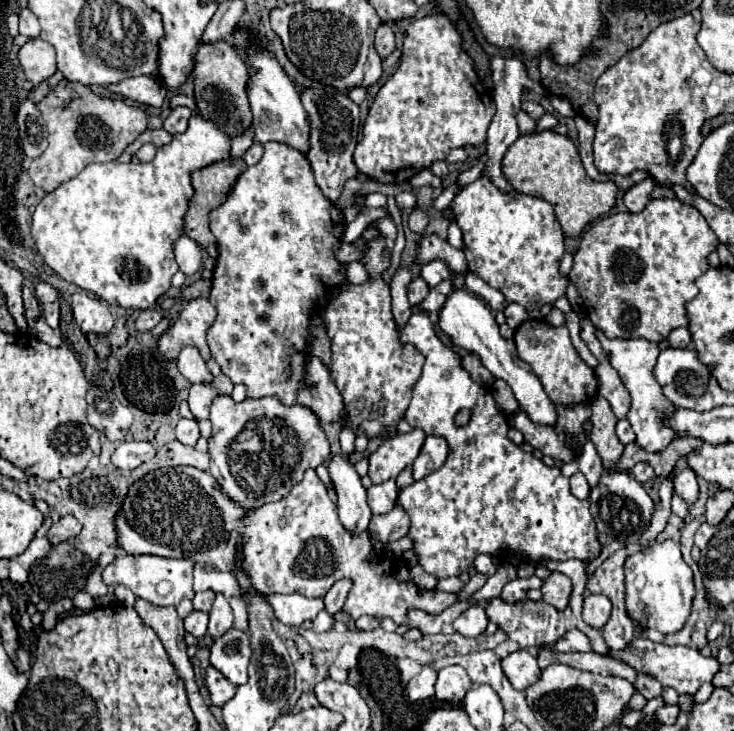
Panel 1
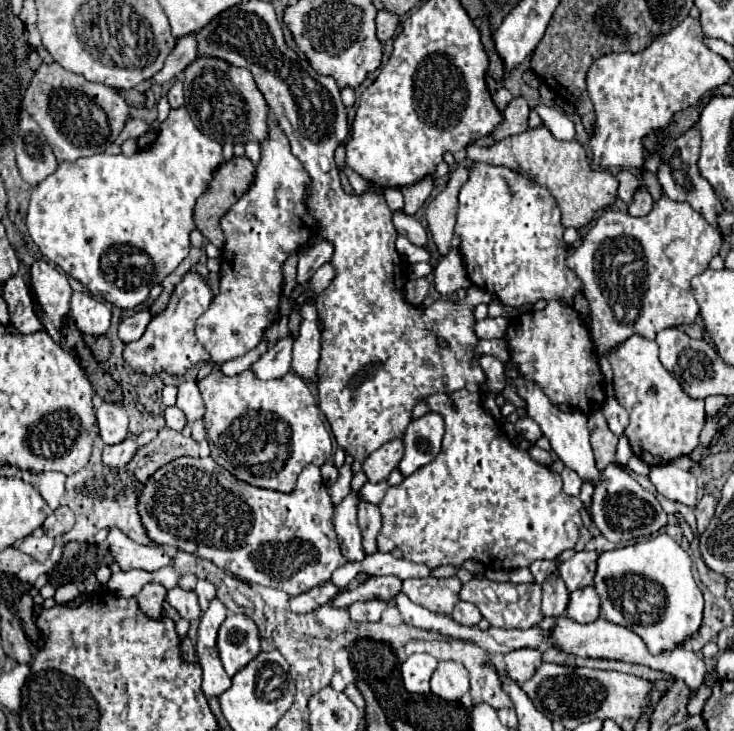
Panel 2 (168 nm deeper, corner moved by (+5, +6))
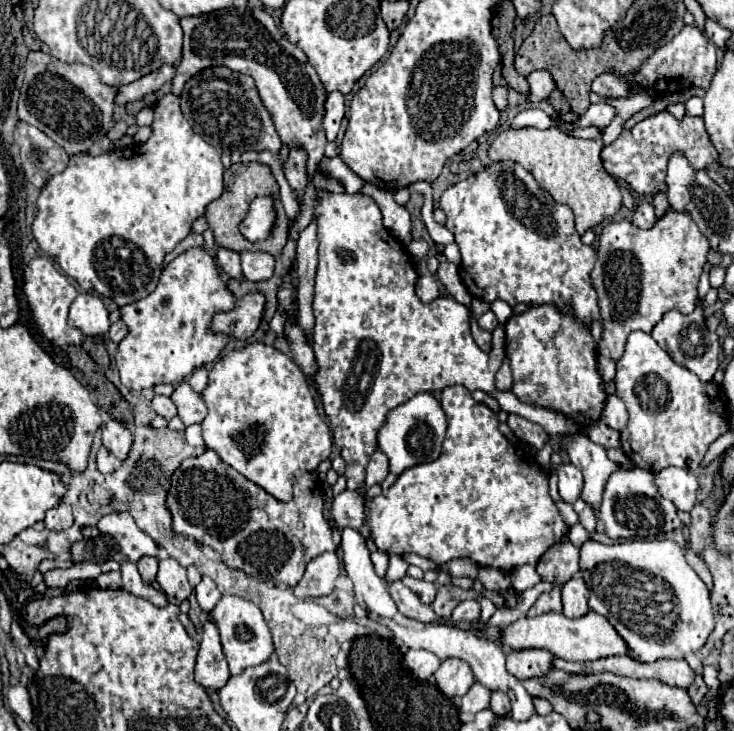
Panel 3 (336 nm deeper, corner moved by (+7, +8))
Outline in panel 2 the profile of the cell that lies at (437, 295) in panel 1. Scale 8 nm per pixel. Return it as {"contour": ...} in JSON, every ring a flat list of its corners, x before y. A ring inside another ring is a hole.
{"contour":[[450,250,450,254,446,254,438,266,434,268,434,286,442,296,448,296,460,288,468,288,470,280,466,278,466,270,462,264,462,256,458,250]]}

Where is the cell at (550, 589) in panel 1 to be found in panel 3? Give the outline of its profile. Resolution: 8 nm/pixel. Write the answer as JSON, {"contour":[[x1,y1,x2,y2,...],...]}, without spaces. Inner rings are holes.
{"contour":[[554,586,548,594,540,594,540,598,528,610,528,616,540,616,546,612,562,612,562,600,560,600,560,588,558,586]]}

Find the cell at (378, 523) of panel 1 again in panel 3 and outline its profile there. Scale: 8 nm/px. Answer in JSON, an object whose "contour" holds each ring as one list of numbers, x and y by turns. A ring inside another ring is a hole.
{"contour":[[344,490,332,502,332,516,340,528,354,528,362,530,368,518,366,496,358,490]]}

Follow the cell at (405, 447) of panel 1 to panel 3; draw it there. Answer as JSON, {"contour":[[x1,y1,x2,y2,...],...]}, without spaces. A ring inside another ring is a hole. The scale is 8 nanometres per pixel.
{"contour":[[376,450,370,456,370,462,366,464,366,488,382,484,386,476,388,476,388,456,382,450]]}

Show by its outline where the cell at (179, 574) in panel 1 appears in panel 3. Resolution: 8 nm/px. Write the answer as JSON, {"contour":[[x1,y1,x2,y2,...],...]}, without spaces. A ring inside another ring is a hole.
{"contour":[[128,512,104,516,98,522,98,530,102,534,114,536,122,554,126,554,132,564,136,564,142,556,158,556,156,542,148,534,142,534,142,530,136,526]]}

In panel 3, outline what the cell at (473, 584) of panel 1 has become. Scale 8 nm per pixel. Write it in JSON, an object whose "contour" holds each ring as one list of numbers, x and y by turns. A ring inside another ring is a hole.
{"contour":[[404,576,402,584,412,588,412,592,416,592,424,604,432,604,434,598,436,598,436,592,438,592,438,586,434,582,418,580,418,578,412,578,412,576]]}

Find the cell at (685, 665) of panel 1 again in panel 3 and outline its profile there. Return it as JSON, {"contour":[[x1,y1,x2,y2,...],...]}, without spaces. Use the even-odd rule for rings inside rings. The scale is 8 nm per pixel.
{"contour":[[548,612,536,618,520,618,504,628,504,640,500,642,504,646,510,646,512,650,544,648,554,656,572,660,572,662,588,662,588,660,598,660,606,656,630,654,630,648,624,642,624,638,612,628,608,620,604,620,604,616,596,612,588,612,586,616,576,620,570,620,564,614,556,614,556,612]]}

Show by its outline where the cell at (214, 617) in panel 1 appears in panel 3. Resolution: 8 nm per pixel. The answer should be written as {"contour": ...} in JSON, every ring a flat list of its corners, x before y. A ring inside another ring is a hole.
{"contour":[[208,618,202,624,202,638,200,638,200,652,196,660,196,682,204,688,220,690,230,678,226,658,222,654,220,636,216,624]]}

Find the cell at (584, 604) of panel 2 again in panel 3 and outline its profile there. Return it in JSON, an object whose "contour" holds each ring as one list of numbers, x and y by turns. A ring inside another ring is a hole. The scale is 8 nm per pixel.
{"contour":[[580,574,562,586,562,604,564,604,564,614,568,618,580,618,590,612,588,588,586,588,584,578]]}

